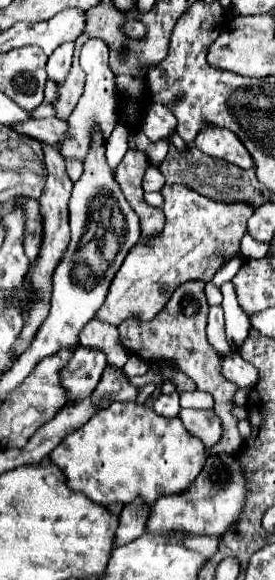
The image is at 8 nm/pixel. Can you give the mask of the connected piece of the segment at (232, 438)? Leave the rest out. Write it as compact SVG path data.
M199 280L181 284L173 292L173 296L165 304L165 308L159 312L159 316L155 316L151 322L139 322L139 320L123 322L123 326L119 326L119 338L127 352L137 354L149 362L159 362L159 360L179 362L181 370L197 384L197 388L203 392L209 392L213 396L215 414L221 418L221 424L223 424L223 436L221 436L219 444L209 448L209 456L219 456L223 452L235 452L241 448L237 418L231 416L231 408L233 408L231 398L237 392L237 386L227 382L221 376L221 370L219 370L221 356L207 342L205 326L207 326L209 306L205 302L203 286L205 286L205 282L199 282Z

